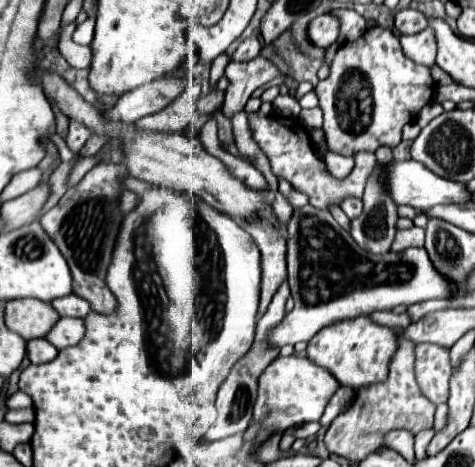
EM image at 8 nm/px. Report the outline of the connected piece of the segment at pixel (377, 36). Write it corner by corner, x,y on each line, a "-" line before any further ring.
370,28
336,52
330,76
318,82
314,92
324,114
330,152
354,156
358,152
376,152
380,146
398,146
404,124
414,122
418,112
432,100
434,80
430,68
404,56
398,38
388,28

